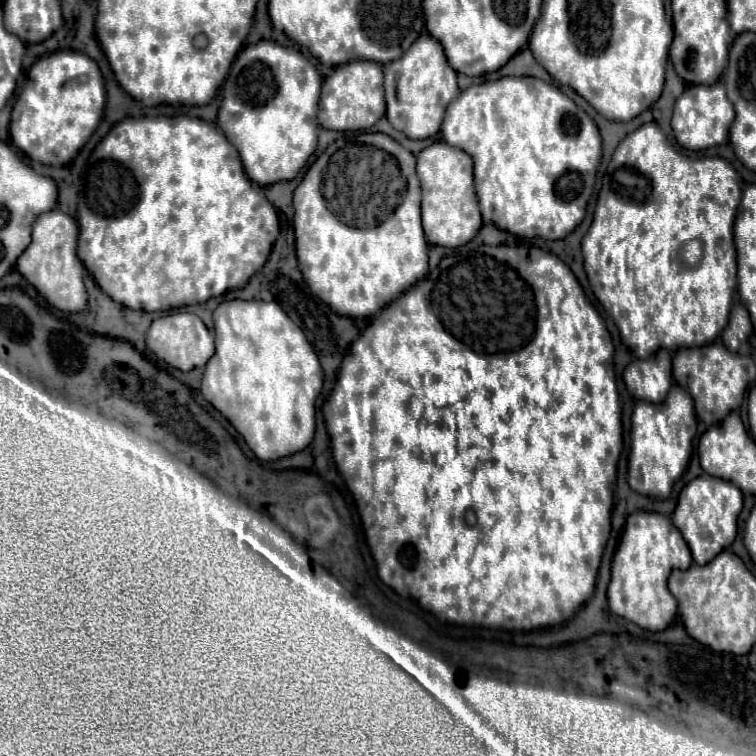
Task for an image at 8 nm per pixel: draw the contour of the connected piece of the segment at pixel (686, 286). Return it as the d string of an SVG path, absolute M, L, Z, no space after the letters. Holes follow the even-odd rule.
M657 123L641 125L615 149L597 199L593 223L581 245L591 289L615 319L623 343L635 357L643 359L659 349L699 347L717 339L725 329L737 287L733 221L743 193L739 184L735 169L725 159L681 155ZM697 237L705 243L705 255L691 271L677 261L677 251L685 239Z

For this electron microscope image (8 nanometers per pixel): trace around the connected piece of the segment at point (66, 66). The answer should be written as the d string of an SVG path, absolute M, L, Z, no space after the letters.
M55 51L51 55L43 55L31 69L29 79L13 107L11 113L11 139L13 143L25 151L33 161L43 165L67 165L79 149L89 141L93 131L97 129L105 107L105 83L97 63L79 51Z

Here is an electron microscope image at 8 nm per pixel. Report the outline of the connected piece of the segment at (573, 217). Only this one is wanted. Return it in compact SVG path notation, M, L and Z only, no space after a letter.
M501 77L499 81L493 81L493 83L471 85L465 91L461 91L461 95L447 107L445 119L443 119L443 125L441 125L441 135L443 135L445 143L449 143L451 147L457 147L457 149L463 149L465 153L469 153L473 157L475 187L477 187L477 197L479 197L479 207L481 207L483 221L491 221L499 229L509 231L517 237L529 239L538 237L549 241L567 237L583 221L587 201L593 193L595 173L597 173L597 167L599 167L599 161L601 161L601 135L599 135L599 129L593 123L593 119L581 107L577 107L567 95L563 95L559 87L555 87L551 83L545 83L537 77Z

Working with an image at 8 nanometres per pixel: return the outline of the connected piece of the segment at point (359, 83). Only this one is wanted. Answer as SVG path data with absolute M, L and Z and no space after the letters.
M351 61L333 69L325 79L317 121L333 131L359 131L373 127L385 115L383 71L375 61Z

